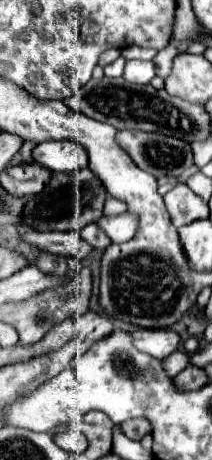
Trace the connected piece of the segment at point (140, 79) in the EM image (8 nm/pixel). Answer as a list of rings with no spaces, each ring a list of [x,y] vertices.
[[[128,61],[126,69],[124,69],[124,79],[128,79],[130,83],[138,83],[138,85],[146,85],[152,81],[152,77],[156,75],[156,67],[152,61]]]

